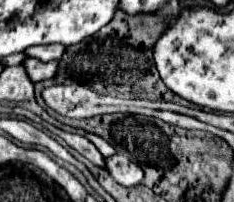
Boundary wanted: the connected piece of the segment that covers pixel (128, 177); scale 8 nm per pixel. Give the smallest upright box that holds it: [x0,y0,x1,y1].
[104,154,144,186]

